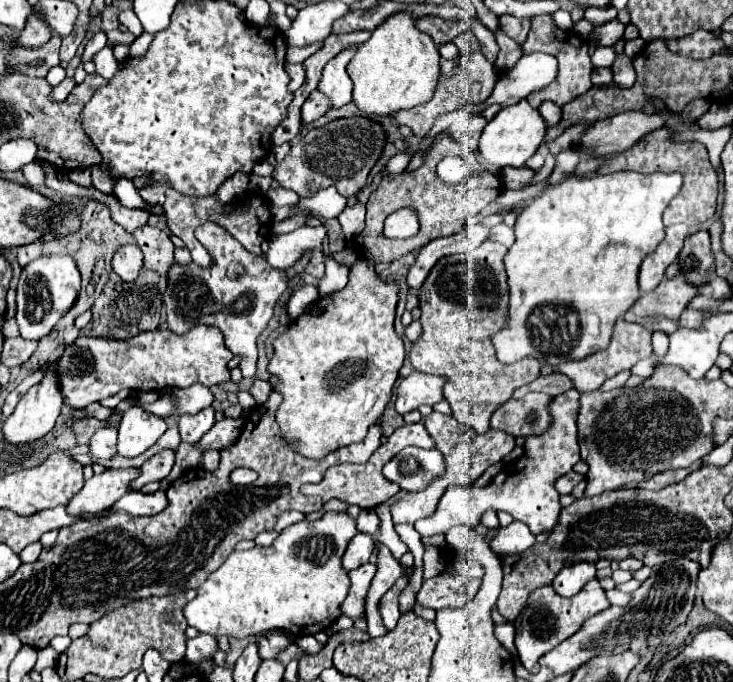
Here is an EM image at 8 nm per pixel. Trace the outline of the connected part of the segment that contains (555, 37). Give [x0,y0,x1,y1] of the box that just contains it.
[520,14,592,108]

